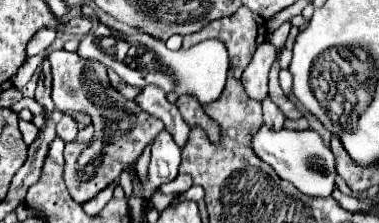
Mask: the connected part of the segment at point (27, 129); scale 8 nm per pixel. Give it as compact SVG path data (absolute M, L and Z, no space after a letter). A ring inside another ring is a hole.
M19 119L19 129L23 140L29 146L37 137L39 129L32 123Z

